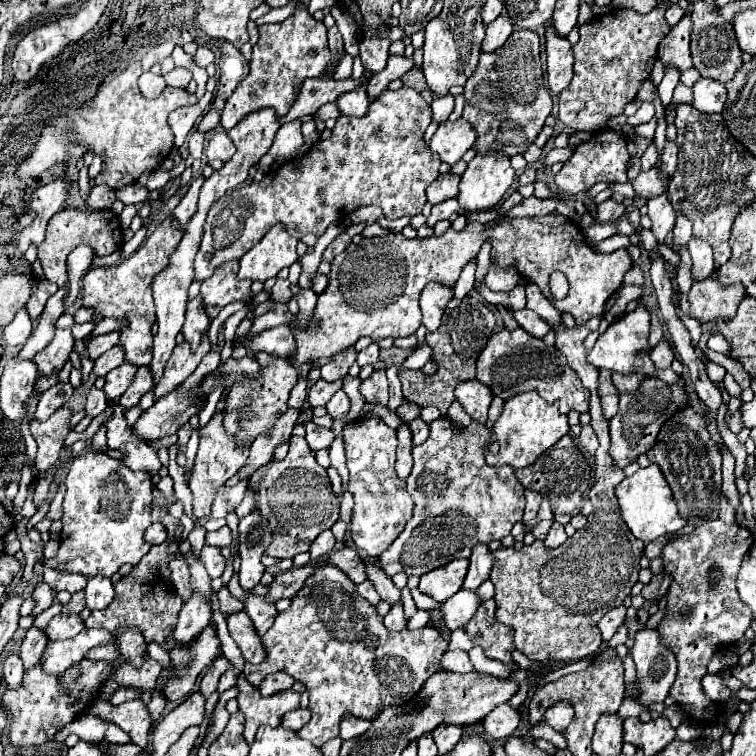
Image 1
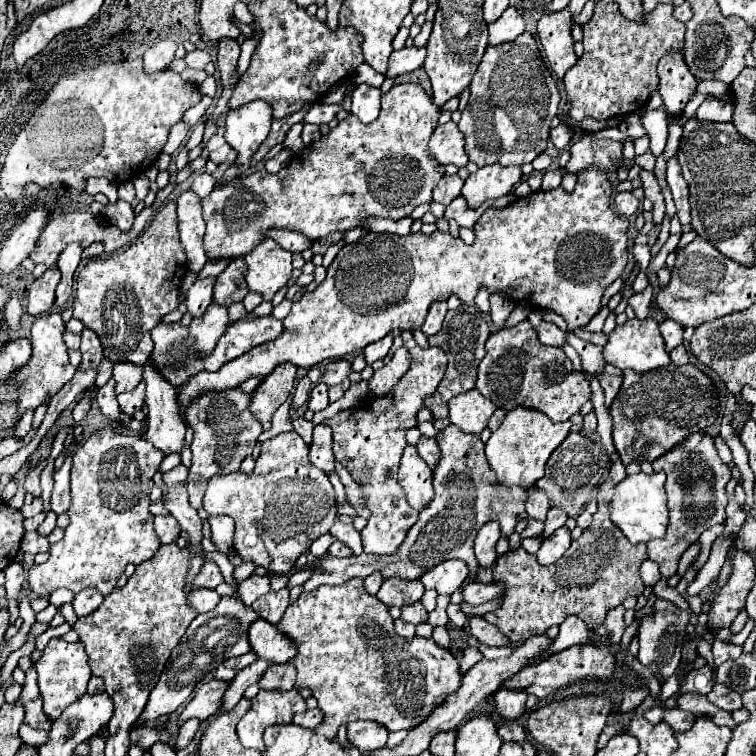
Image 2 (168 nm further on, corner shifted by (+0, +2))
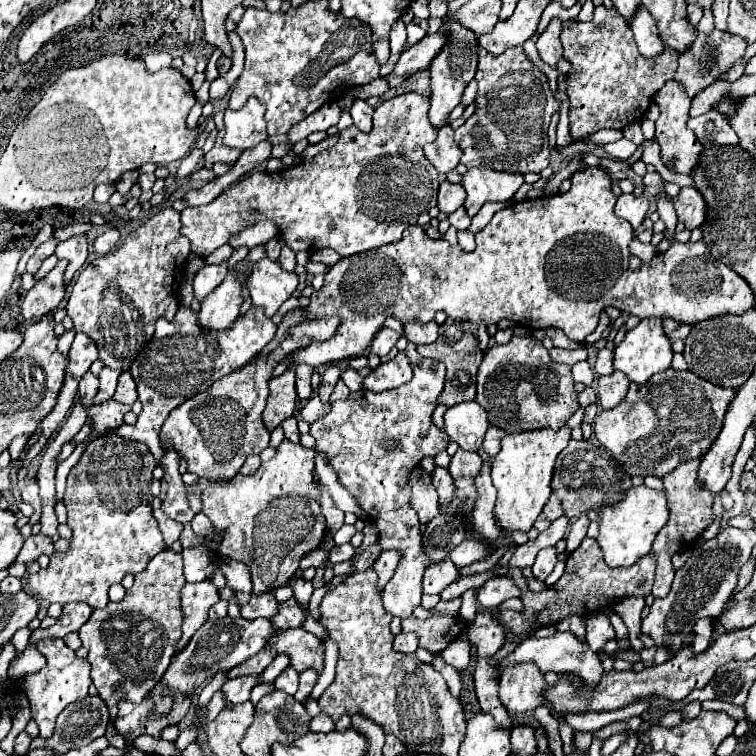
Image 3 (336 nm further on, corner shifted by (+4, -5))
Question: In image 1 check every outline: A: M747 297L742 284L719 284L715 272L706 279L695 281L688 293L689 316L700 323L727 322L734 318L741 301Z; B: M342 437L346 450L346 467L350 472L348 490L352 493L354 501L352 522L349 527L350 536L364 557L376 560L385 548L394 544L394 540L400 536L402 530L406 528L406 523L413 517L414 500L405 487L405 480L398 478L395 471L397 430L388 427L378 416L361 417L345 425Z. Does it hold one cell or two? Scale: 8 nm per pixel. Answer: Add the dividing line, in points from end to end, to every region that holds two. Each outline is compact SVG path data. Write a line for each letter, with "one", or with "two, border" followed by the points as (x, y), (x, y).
A: one
B: one

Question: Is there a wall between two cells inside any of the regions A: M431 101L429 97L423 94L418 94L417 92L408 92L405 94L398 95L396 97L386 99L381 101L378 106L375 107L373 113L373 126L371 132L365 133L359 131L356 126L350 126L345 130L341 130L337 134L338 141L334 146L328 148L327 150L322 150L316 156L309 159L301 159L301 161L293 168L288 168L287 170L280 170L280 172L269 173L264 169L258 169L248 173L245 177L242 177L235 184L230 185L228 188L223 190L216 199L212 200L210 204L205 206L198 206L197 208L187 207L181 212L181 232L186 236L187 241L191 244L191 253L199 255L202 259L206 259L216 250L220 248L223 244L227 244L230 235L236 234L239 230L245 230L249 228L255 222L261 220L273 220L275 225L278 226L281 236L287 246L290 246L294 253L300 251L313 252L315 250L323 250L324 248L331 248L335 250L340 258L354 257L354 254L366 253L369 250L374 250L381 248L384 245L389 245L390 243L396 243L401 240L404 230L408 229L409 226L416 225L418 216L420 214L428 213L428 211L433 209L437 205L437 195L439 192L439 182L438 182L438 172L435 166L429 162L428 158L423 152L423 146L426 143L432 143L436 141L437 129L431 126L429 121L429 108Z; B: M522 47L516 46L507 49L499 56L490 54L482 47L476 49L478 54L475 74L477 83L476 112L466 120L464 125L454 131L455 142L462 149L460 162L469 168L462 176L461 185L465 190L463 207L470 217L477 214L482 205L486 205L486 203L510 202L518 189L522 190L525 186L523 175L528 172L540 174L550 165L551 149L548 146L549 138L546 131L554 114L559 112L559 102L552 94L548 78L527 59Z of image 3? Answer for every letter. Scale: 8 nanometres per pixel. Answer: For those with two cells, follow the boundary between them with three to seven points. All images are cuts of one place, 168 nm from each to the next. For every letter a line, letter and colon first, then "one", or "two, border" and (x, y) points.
A: one
B: two, border (469, 169), (475, 166), (486, 166), (500, 172), (516, 172), (522, 175)

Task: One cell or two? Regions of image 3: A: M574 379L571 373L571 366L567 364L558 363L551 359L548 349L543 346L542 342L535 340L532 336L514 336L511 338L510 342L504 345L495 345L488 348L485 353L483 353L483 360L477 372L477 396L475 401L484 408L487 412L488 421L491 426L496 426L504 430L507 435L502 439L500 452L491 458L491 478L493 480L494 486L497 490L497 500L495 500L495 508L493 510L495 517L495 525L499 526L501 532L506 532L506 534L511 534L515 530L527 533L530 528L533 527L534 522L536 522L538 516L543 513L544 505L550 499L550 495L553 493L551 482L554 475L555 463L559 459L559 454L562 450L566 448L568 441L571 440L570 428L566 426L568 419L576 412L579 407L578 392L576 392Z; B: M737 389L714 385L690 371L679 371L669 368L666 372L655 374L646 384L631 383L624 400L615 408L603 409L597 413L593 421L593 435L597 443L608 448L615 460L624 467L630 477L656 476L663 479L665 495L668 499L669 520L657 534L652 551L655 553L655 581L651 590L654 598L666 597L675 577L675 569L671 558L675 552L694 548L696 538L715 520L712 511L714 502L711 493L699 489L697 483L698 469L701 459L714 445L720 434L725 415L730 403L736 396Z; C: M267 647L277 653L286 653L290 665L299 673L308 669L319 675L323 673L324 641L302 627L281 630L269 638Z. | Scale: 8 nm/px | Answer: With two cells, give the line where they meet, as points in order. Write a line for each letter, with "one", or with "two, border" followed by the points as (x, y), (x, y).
A: two, border (565, 425), (558, 429), (541, 428), (507, 434)
B: two, border (700, 461), (682, 461), (663, 479)
C: one

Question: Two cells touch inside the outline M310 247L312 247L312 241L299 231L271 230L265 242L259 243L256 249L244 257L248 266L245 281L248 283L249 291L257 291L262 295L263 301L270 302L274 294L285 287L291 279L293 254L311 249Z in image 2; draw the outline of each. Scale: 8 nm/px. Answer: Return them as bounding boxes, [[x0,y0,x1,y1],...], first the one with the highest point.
[[268,230,312,254],[244,237,293,301]]

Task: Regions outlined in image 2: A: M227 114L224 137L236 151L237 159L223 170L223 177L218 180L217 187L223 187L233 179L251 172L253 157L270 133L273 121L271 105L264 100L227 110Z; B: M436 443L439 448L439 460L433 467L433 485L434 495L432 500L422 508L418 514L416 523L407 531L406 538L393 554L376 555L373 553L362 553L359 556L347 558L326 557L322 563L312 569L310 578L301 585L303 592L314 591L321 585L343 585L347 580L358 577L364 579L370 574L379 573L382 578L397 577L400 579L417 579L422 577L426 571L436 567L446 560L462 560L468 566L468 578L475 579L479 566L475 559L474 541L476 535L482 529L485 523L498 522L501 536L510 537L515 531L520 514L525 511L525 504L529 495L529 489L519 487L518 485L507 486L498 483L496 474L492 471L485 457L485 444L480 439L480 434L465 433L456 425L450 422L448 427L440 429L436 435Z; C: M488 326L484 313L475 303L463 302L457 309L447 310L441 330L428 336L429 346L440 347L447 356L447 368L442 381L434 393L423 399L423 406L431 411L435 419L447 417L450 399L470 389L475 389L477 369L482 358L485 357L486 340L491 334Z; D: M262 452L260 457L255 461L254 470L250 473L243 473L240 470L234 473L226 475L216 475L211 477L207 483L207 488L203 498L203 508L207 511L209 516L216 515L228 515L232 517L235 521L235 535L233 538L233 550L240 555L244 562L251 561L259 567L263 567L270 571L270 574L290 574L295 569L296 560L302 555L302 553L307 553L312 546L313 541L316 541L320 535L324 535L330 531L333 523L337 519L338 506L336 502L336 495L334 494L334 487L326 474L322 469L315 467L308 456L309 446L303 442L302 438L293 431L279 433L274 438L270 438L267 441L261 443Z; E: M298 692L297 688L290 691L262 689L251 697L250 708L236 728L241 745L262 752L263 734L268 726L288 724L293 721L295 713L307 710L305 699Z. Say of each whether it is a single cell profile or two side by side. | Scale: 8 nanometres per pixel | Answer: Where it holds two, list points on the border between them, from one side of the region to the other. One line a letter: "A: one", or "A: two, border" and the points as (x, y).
A: one
B: one
C: one
D: one
E: one

